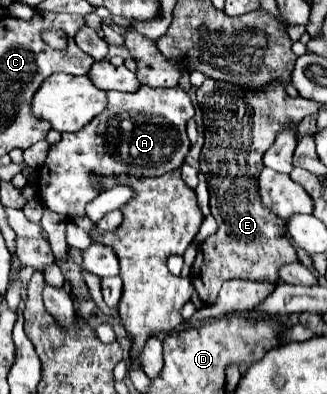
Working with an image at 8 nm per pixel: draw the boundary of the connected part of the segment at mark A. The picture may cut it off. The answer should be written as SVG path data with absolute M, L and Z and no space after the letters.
M141 85L137 93L111 91L109 105L101 115L75 133L63 133L63 139L51 145L39 169L43 203L67 219L85 217L85 205L99 195L89 181L91 173L157 177L181 167L191 149L185 125L193 115L193 103L181 87L151 89Z

